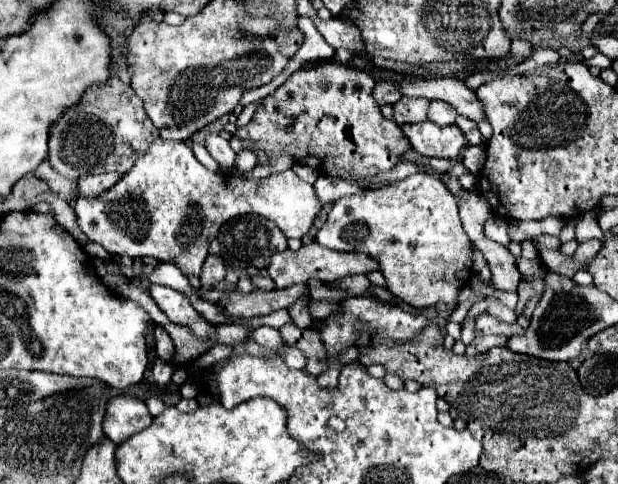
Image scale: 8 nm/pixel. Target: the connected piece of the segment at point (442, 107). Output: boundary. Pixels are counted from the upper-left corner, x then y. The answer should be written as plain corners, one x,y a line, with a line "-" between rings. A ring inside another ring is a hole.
432,101
430,103
430,121
434,121
436,125
454,125
456,121
456,109
450,107
448,103
442,103
442,101

